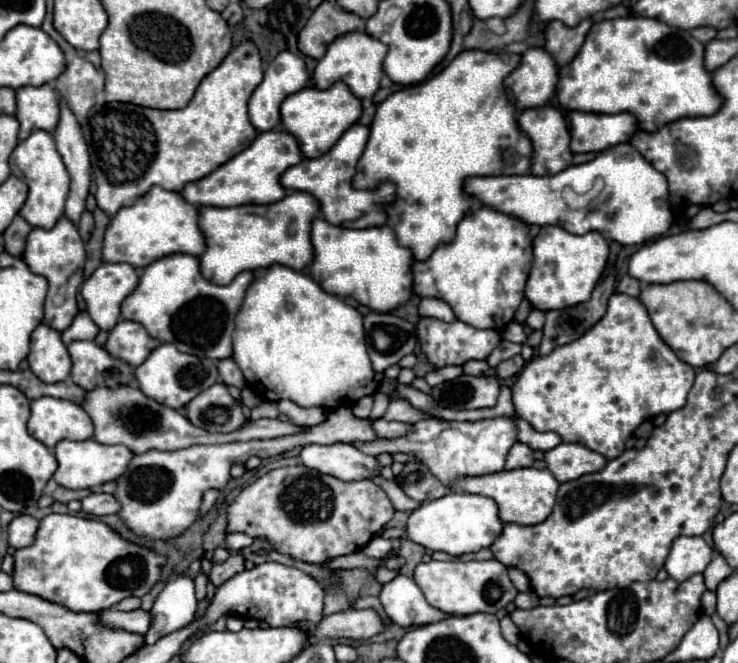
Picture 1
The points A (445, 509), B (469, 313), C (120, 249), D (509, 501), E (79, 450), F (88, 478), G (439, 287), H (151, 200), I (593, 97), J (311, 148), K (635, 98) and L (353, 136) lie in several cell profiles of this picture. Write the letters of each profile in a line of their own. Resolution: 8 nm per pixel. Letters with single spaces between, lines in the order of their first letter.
A
B G
C H
D
E F
I K
J
L

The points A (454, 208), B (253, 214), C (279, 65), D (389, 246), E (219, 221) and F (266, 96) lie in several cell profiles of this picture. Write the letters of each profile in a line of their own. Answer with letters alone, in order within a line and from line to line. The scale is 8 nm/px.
A
B E
C F
D

